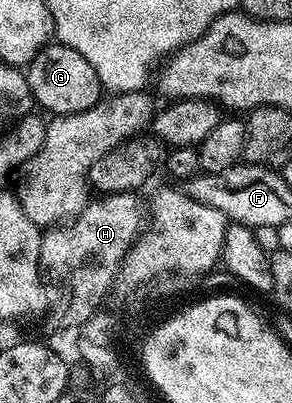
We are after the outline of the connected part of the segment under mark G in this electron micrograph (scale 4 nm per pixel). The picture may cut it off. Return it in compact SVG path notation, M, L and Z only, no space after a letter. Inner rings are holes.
M50 42L26 66L28 85L32 99L45 108L45 113L52 116L69 116L82 110L90 110L102 99L102 85L94 66L70 46L59 42ZM101 92L101 93L100 93ZM48 111L48 112L47 112Z

